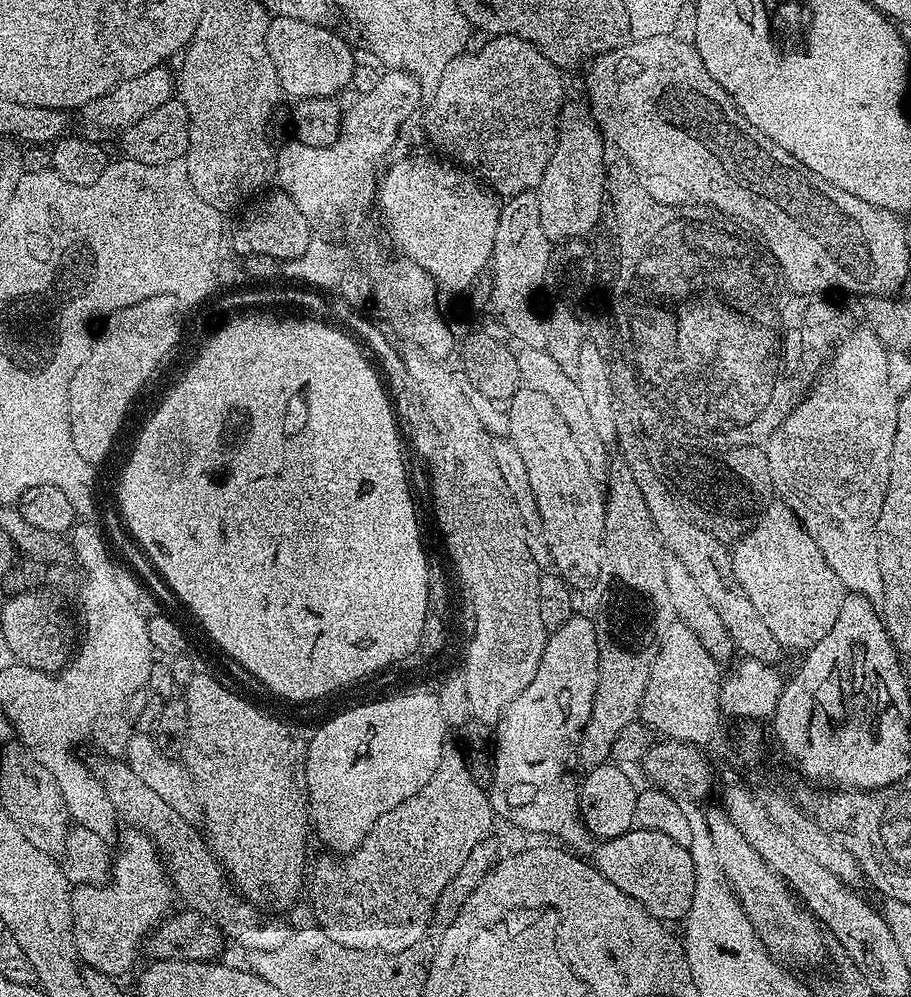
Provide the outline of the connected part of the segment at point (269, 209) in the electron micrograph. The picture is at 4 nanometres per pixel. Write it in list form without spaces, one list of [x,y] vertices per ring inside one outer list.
[[[276,190],[273,196],[261,195],[257,204],[252,204],[248,208],[248,213],[241,218],[236,224],[236,229],[231,229],[230,240],[232,236],[232,248],[240,255],[240,258],[249,256],[269,255],[272,258],[287,262],[298,258],[302,254],[306,254],[306,246],[310,246],[310,242],[314,238],[313,225],[309,224],[308,217],[302,214],[302,210],[298,210],[298,206],[290,199],[282,190]]]

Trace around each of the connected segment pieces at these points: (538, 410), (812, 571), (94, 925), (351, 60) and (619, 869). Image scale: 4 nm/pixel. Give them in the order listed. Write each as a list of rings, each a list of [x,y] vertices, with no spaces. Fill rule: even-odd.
[[[521,386],[506,409],[506,436],[516,447],[518,454],[522,454],[522,462],[526,462],[526,470],[530,474],[530,490],[534,490],[536,495],[536,505],[548,539],[551,563],[556,563],[555,571],[563,576],[569,585],[588,584],[600,576],[600,565],[604,559],[604,492],[601,485],[590,476],[590,468],[582,456],[578,442],[571,437],[566,422],[559,416],[559,410],[551,404],[546,394]]]
[[[779,502],[775,508],[771,508],[771,512],[764,517],[763,523],[752,536],[741,539],[740,547],[732,550],[736,564],[742,571],[740,580],[744,580],[745,587],[748,587],[746,594],[750,597],[751,604],[785,650],[807,650],[822,642],[822,638],[826,638],[826,634],[830,634],[834,627],[838,610],[842,610],[846,595],[844,583],[840,581],[838,574],[834,574],[834,570],[830,570],[826,558],[822,558],[820,553],[814,554],[811,541],[810,534],[805,531],[800,519],[793,514],[791,503]]]
[[[131,826],[125,829],[118,836],[120,853],[115,853],[110,879],[71,889],[72,941],[76,944],[77,957],[87,967],[117,978],[131,970],[136,955],[141,955],[150,926],[159,924],[169,915],[174,901],[170,873],[155,844],[140,829]]]
[[[279,17],[274,24],[274,35],[270,40],[268,53],[276,67],[276,73],[280,79],[281,89],[288,92],[292,98],[309,100],[310,98],[322,98],[323,96],[335,97],[336,92],[347,89],[352,82],[352,71],[358,63],[357,57],[352,57],[352,48],[336,32],[331,32],[331,27],[323,24],[311,24],[294,18]]]
[[[639,826],[597,845],[594,867],[613,888],[634,897],[637,904],[643,904],[661,922],[680,922],[688,915],[694,898],[694,862],[685,845],[666,838],[666,834],[658,834],[658,830]]]

